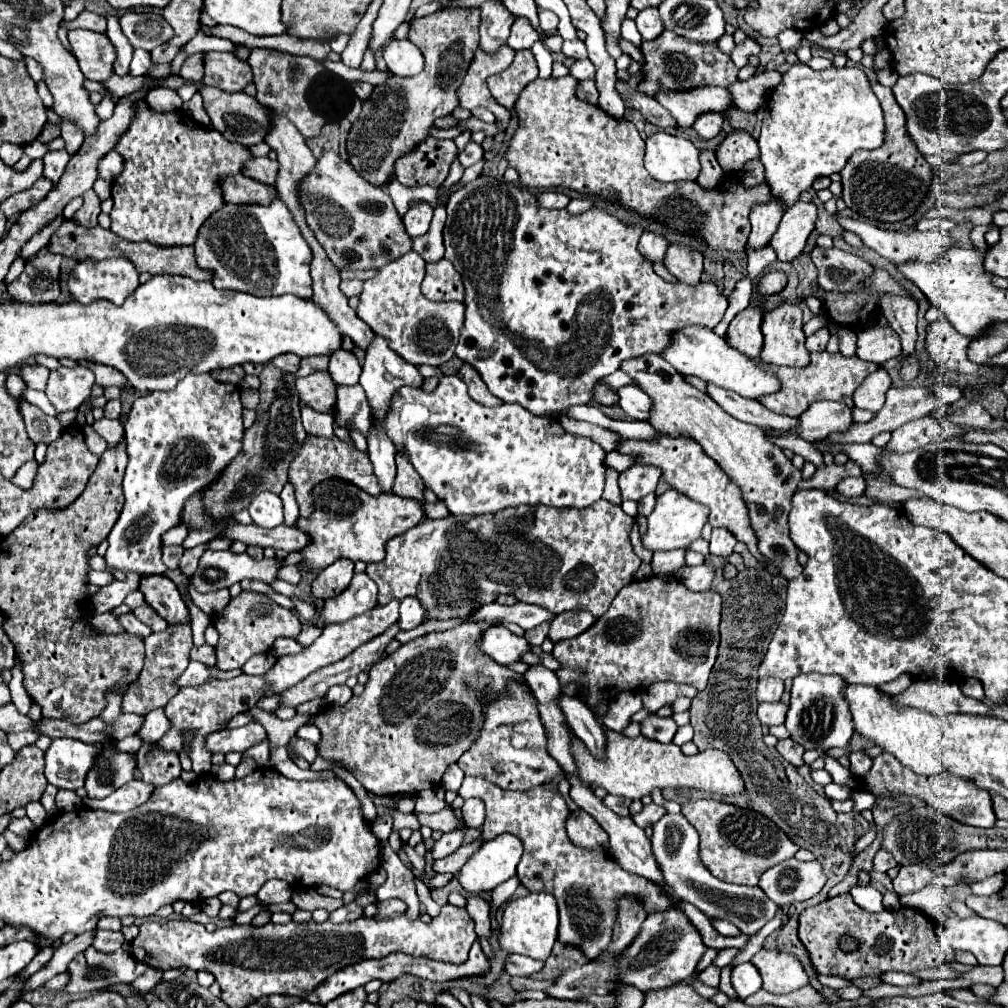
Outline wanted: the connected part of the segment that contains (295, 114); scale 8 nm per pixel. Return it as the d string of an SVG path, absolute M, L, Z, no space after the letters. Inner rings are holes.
M253 48L249 56L249 66L253 70L253 82L257 88L257 102L263 106L269 106L271 110L279 110L279 114L285 114L297 130L303 134L303 138L313 138L321 132L325 118L315 114L309 108L309 102L305 98L309 82L325 70L325 66L319 60L313 60L309 56L293 56L279 50L267 50L267 48Z

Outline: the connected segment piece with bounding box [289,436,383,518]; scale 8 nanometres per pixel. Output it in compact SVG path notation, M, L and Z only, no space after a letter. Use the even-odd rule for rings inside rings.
M307 436L301 450L297 452L297 456L293 458L291 466L289 466L289 482L295 488L295 500L299 504L299 516L301 518L309 518L313 514L313 498L311 498L311 490L323 482L323 480L345 480L349 484L355 484L357 488L365 490L371 496L379 496L383 490L373 474L373 466L369 466L369 456L361 450L355 448L355 444L349 444L345 440L339 440L337 436L333 438L319 438L319 436Z

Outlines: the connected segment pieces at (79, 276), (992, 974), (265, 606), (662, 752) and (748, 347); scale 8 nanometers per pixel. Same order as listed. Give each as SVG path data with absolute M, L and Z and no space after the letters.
M85 258L81 260L67 278L67 288L79 304L91 304L95 300L109 300L113 304L123 304L127 296L131 296L139 286L139 272L135 264L127 258Z
M975 966L969 972L961 974L953 980L939 980L939 982L921 982L917 986L891 986L879 984L875 988L863 990L863 998L883 998L883 996L923 996L931 992L947 992L969 988L973 984L989 984L999 986L1003 982L1003 968L1001 966Z
M241 592L237 598L231 598L229 604L211 618L215 630L219 632L219 642L215 646L215 656L217 656L217 668L219 670L233 670L241 668L251 656L269 652L275 638L287 636L295 638L301 632L301 622L299 618L273 602L269 596L259 594L259 592Z
M605 730L605 736L607 736L605 760L597 762L597 758L593 758L585 750L585 746L581 746L581 740L577 736L573 736L573 752L577 754L577 768L581 780L589 786L603 786L609 794L639 800L641 796L651 794L653 788L687 786L717 794L741 794L745 790L743 778L739 778L731 758L721 750L705 750L695 756L683 756L679 746L675 744L661 744L657 740L649 740L643 736L625 738L613 730Z
M759 304L747 306L731 320L727 330L727 342L733 348L741 350L743 354L749 354L751 358L759 358L763 348L761 322L763 322L763 308Z

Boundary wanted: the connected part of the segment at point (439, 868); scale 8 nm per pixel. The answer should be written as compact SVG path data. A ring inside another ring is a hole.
M481 838L473 844L467 844L467 846L461 846L459 850L455 850L449 858L443 858L443 860L435 860L433 862L433 872L435 874L443 874L443 872L449 872L449 874L457 874L457 870L461 870L461 866L469 860L469 856L479 850L481 846Z

